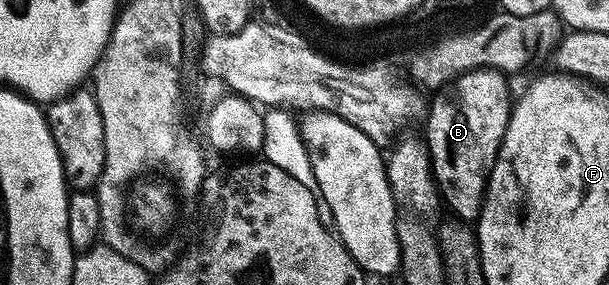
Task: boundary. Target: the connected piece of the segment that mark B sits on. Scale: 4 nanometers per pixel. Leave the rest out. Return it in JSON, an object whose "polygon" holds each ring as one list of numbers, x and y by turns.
{"polygon":[[470,70,454,78,438,91,439,94,431,102,431,111,427,114,427,134,425,141,427,151,431,154,431,171,435,173,435,184,439,187,442,201,465,221,474,223,483,207,483,195,487,192,487,181,491,175,493,164,499,155,501,140,505,136,505,128,511,119,513,94,507,91,508,79,498,70]]}

